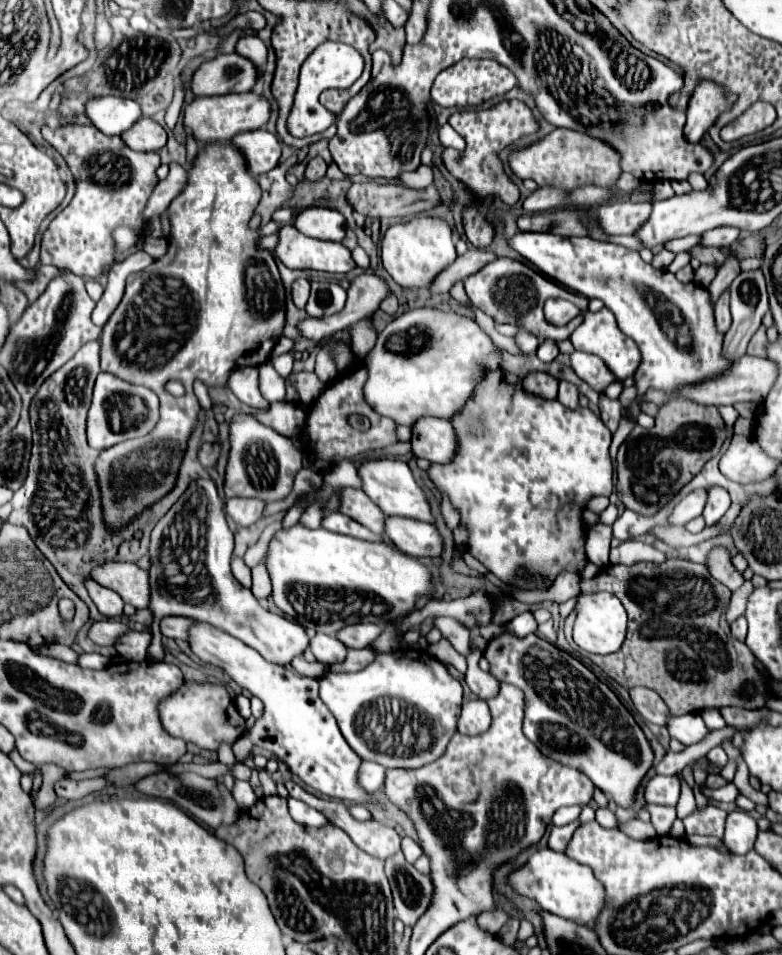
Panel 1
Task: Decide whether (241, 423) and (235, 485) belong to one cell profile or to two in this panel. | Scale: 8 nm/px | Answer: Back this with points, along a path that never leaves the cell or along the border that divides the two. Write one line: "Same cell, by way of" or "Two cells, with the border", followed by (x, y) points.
Same cell, by way of (238, 454)

